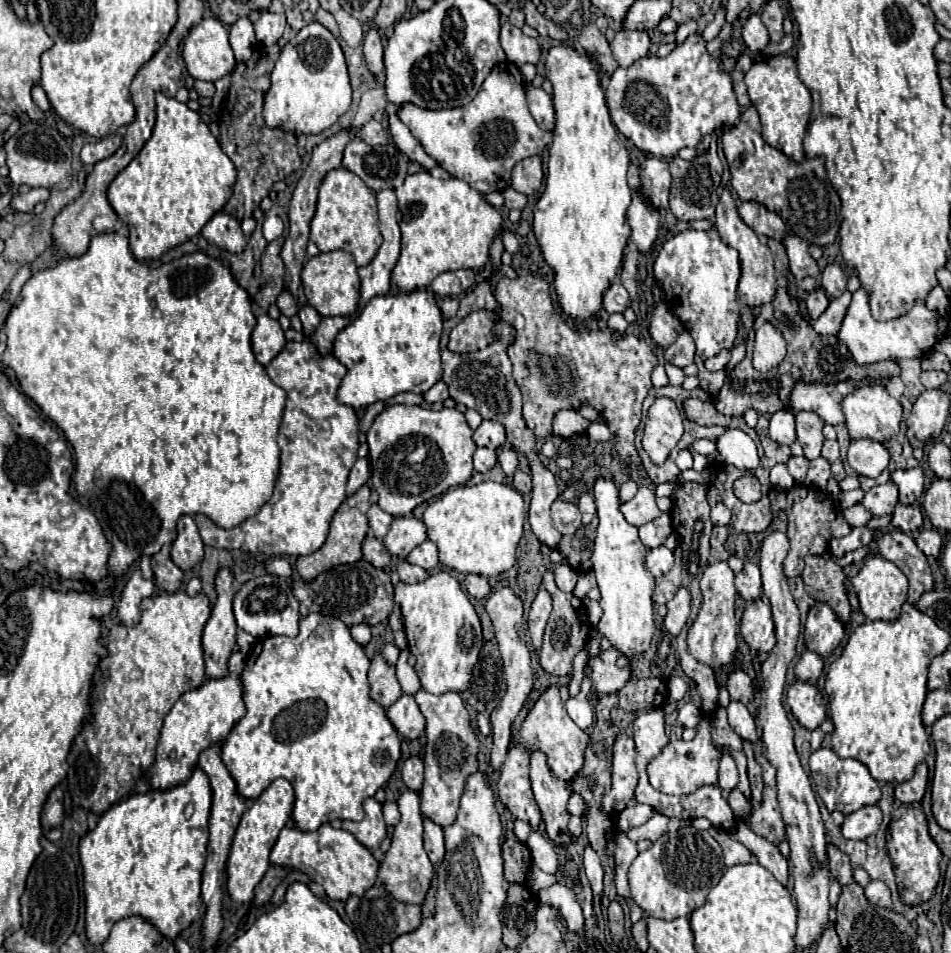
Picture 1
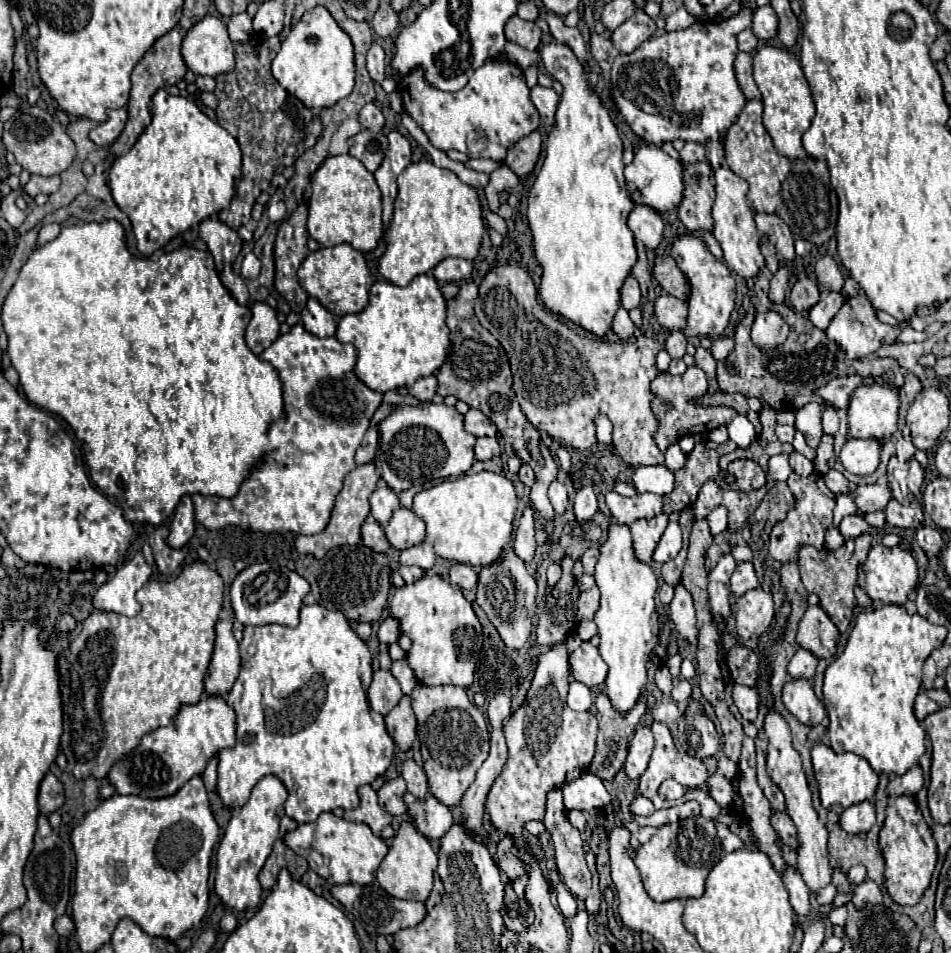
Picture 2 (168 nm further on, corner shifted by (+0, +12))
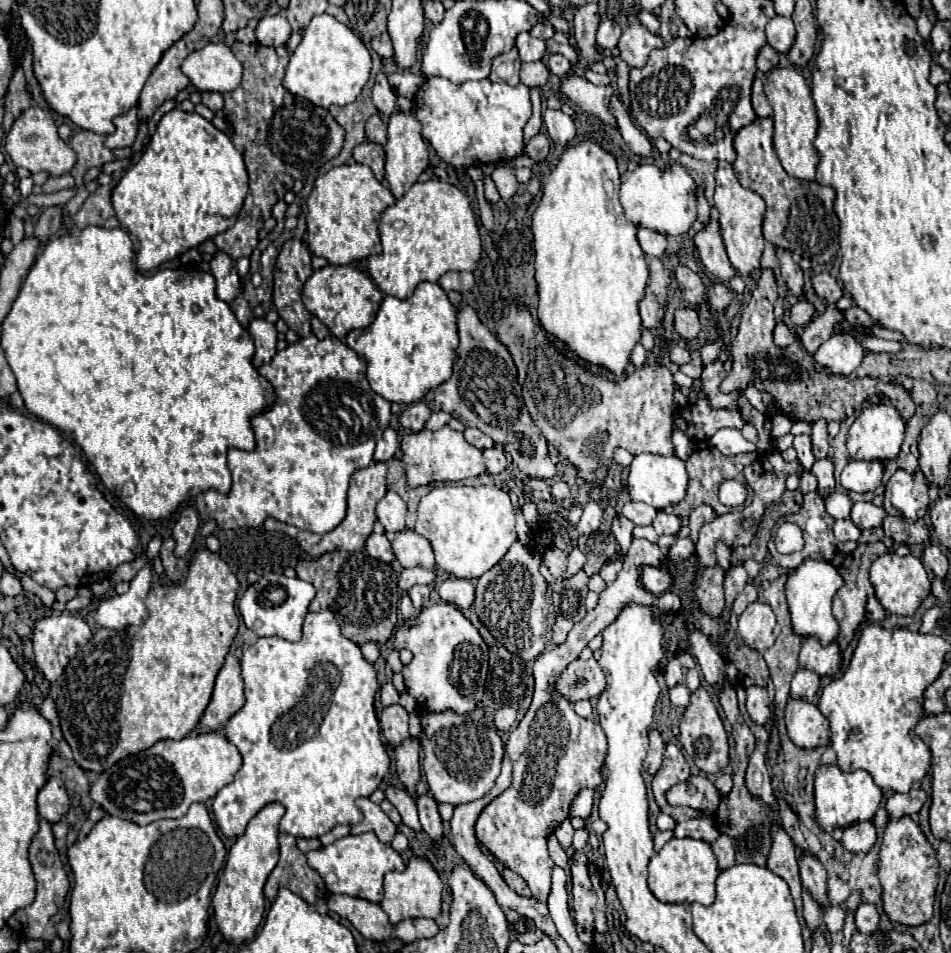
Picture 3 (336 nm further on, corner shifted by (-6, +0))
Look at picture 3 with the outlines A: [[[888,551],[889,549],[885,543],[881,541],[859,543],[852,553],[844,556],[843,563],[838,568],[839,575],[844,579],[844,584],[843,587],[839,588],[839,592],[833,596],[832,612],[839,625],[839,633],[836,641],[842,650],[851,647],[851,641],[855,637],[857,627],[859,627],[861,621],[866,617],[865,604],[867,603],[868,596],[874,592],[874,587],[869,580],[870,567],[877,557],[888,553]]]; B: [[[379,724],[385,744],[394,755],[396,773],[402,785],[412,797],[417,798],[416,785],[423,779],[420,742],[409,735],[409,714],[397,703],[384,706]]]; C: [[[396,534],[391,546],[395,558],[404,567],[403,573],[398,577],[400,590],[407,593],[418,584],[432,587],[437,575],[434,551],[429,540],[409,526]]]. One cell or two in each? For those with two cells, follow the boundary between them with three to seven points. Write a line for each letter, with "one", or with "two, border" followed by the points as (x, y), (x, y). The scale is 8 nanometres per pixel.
A: one
B: two, border (409, 737), (407, 736), (398, 744), (385, 742)
C: two, border (404, 568), (421, 565), (434, 570)

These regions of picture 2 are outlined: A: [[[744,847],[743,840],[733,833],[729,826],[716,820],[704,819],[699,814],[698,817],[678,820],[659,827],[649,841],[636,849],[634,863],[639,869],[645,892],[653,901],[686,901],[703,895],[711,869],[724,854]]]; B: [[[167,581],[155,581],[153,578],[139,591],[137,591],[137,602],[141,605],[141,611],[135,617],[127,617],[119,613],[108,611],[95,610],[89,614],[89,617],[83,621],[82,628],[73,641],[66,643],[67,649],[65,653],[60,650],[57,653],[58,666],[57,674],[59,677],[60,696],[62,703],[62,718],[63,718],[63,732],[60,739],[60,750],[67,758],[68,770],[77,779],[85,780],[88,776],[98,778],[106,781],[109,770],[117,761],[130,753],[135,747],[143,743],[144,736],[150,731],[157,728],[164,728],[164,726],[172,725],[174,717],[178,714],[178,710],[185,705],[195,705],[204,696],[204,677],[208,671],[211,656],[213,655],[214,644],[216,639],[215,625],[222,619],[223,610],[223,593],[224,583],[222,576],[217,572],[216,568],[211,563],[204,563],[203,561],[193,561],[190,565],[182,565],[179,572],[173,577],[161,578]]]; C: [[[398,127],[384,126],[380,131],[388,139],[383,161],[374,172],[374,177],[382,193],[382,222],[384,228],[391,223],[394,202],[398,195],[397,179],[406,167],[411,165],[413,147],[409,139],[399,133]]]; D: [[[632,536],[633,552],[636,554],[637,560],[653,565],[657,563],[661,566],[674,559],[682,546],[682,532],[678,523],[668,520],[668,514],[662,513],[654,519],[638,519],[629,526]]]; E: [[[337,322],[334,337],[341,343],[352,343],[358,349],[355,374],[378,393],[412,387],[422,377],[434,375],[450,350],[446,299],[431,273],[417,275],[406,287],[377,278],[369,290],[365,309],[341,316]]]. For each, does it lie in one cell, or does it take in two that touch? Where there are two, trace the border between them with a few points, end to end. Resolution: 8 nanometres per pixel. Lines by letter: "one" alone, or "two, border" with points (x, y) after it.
A: two, border (713, 821), (718, 837), (724, 853)
B: one
C: one
D: two, border (669, 521), (653, 549), (651, 555), (653, 562)
E: one

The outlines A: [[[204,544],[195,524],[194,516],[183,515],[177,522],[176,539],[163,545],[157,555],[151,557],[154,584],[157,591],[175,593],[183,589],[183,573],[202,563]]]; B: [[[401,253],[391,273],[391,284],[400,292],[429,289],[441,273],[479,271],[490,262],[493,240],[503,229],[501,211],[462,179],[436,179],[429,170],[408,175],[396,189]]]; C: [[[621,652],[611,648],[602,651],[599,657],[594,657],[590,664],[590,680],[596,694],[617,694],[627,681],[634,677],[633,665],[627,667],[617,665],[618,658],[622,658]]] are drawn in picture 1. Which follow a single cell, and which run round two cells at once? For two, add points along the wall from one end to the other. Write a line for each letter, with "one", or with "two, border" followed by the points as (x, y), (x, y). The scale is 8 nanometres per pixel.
A: two, border (172, 544), (169, 552), (170, 558), (183, 571)
B: one
C: one

